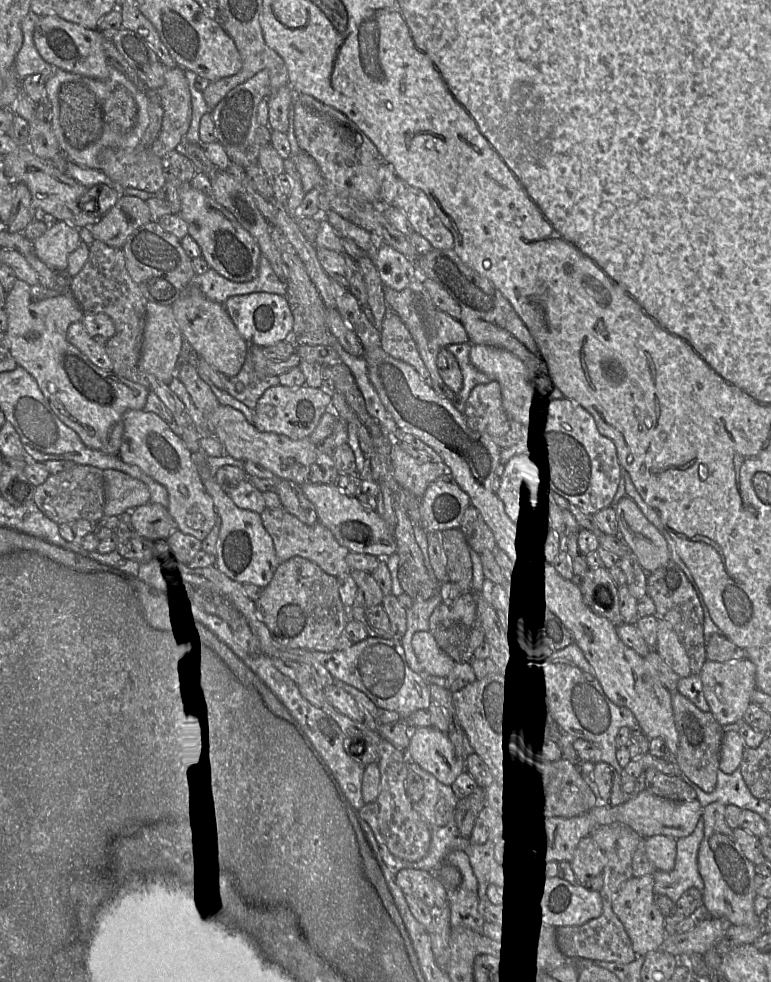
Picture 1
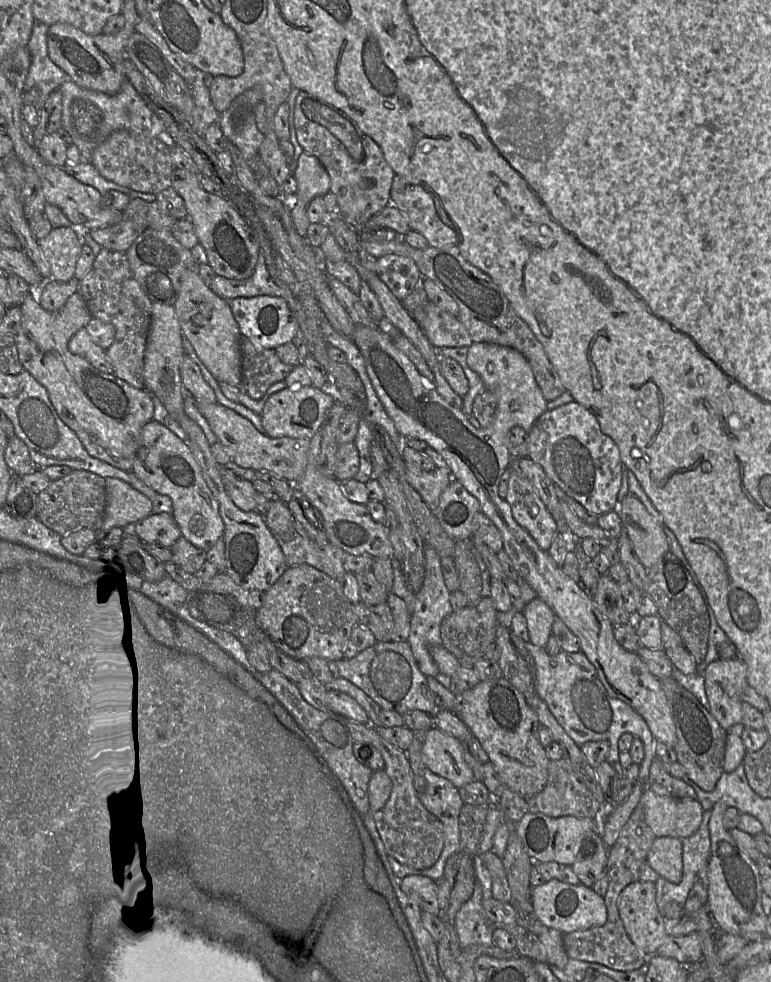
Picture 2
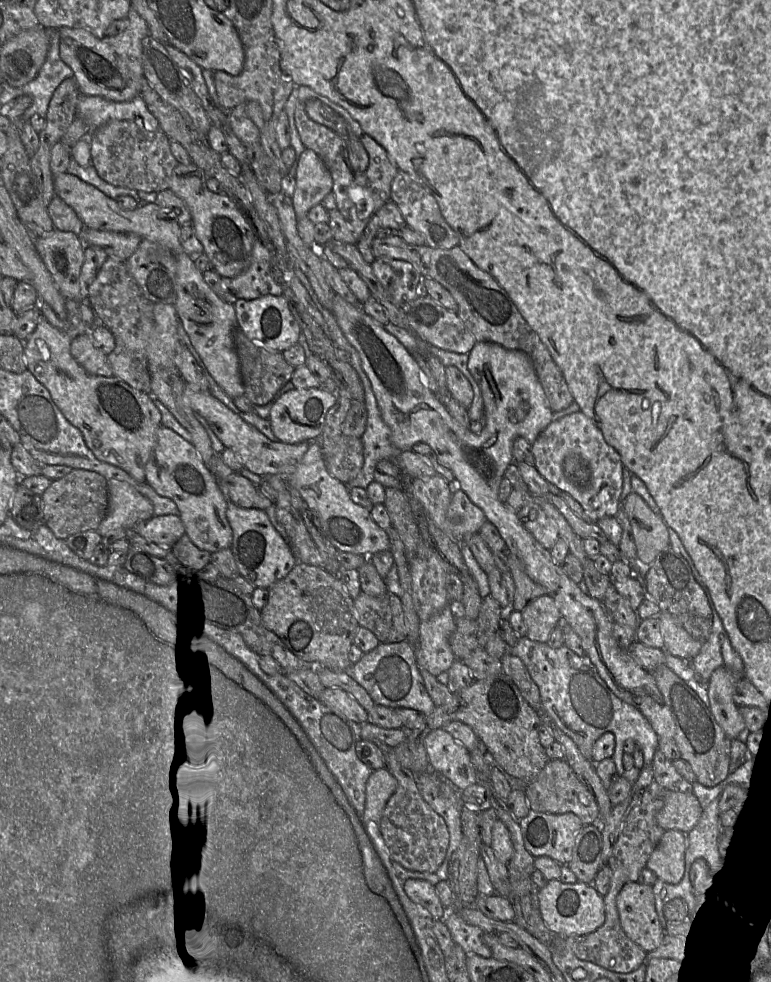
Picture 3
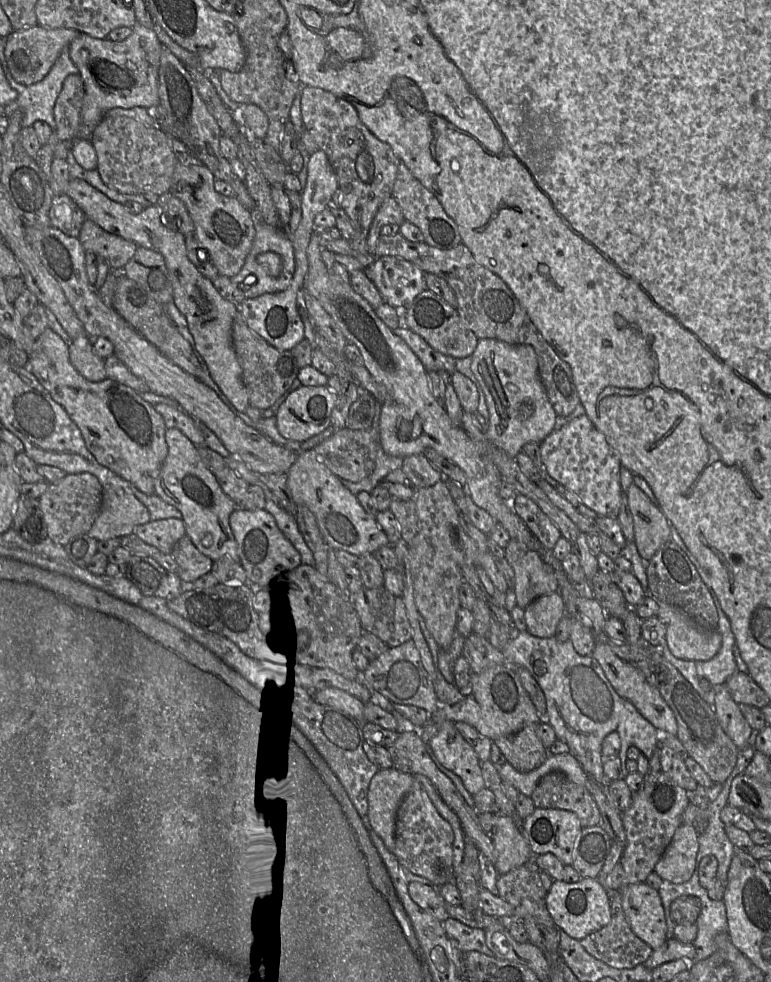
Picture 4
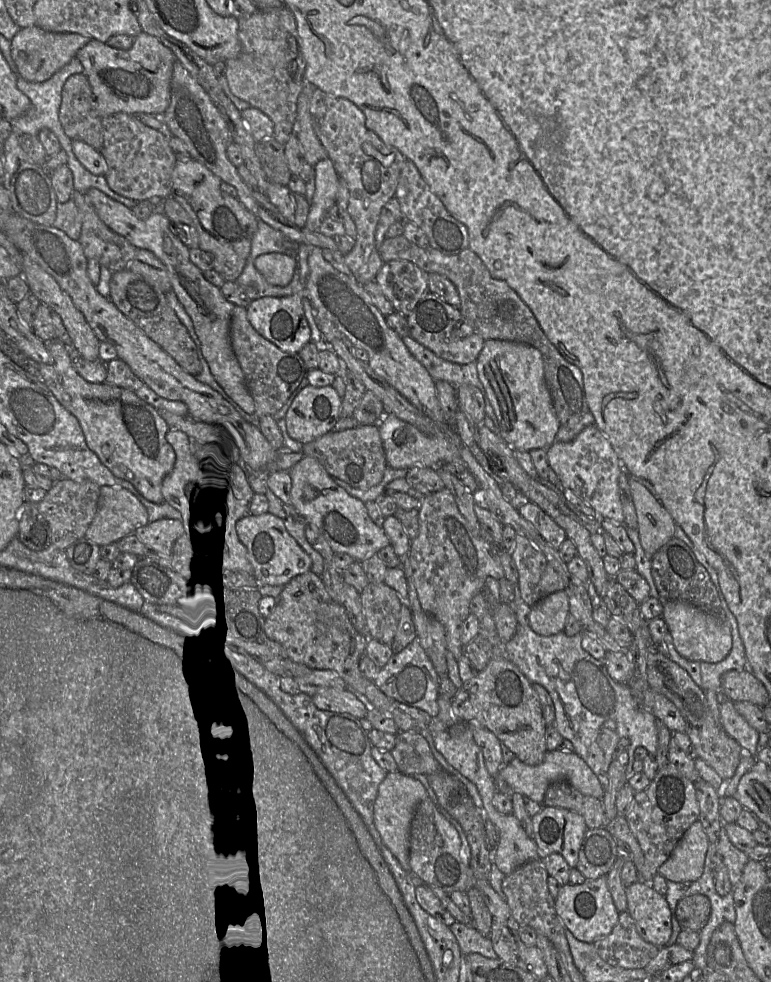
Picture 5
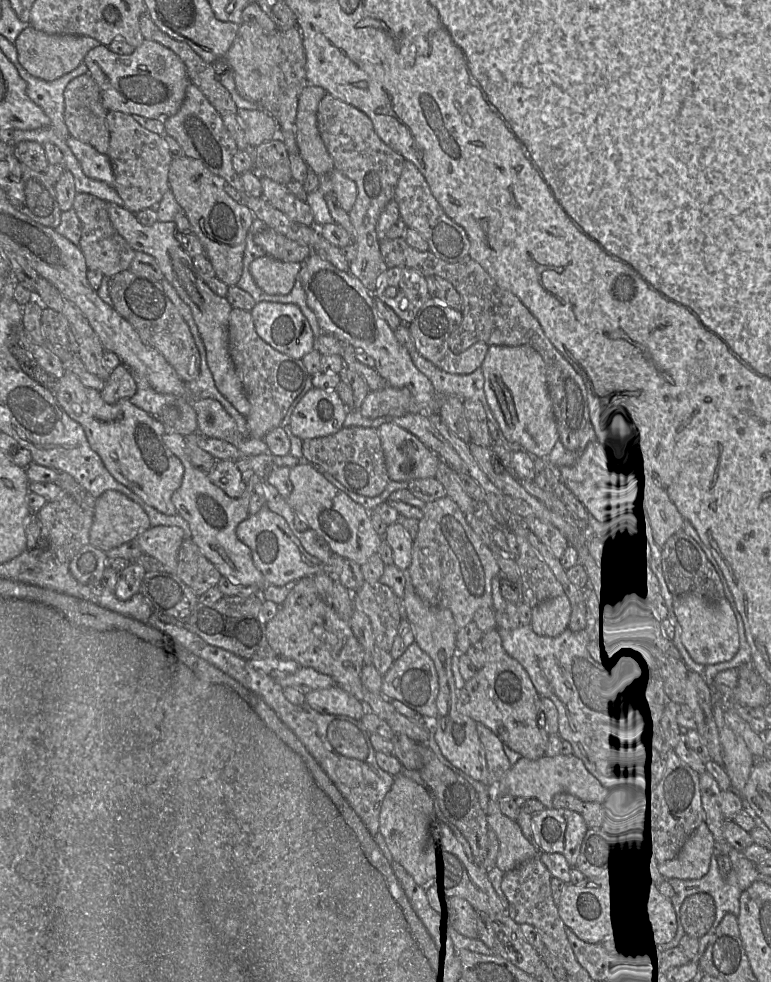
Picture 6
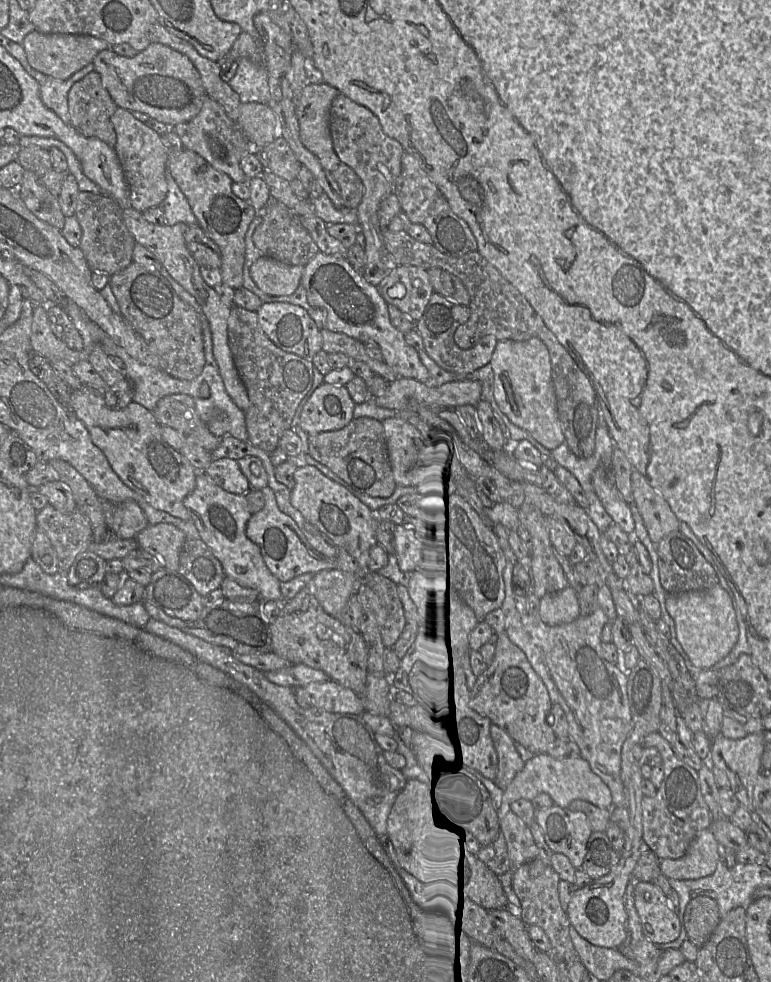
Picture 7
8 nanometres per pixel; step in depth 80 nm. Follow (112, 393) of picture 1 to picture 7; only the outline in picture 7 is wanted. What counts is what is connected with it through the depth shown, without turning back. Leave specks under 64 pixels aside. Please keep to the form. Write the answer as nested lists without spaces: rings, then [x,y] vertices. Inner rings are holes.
[[[85,385],[72,390],[69,408],[85,425],[93,444],[104,453],[113,471],[127,487],[139,494],[152,507],[182,520],[191,520],[191,514],[183,501],[194,490],[198,471],[181,454],[181,451],[176,451],[163,440],[161,425],[153,411],[135,402],[129,403],[120,410],[111,409],[104,402],[101,393]]]

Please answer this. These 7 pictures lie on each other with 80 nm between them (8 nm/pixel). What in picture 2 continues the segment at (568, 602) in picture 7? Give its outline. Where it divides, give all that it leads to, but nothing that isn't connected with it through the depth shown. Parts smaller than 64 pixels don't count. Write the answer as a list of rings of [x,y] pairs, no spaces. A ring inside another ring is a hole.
[[[539,597],[527,603],[523,609],[529,642],[544,647],[552,635],[552,624],[556,618],[553,610]]]

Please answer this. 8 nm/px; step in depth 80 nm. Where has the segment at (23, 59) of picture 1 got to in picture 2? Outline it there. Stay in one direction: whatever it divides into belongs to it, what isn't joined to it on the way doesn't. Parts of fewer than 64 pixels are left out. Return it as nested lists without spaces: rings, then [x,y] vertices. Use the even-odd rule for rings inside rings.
[[[35,21],[27,48],[32,62],[25,82],[25,89],[36,88],[39,92],[35,107],[44,107],[49,95],[61,84],[70,80],[69,75],[58,67],[49,57],[47,49],[47,34],[49,26],[41,21]]]

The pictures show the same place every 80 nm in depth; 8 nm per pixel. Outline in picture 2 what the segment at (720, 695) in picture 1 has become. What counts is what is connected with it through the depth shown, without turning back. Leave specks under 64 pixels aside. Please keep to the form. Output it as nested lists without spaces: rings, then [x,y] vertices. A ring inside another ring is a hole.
[[[739,657],[717,659],[703,673],[710,713],[725,730],[743,724],[742,694],[749,685],[747,665]]]

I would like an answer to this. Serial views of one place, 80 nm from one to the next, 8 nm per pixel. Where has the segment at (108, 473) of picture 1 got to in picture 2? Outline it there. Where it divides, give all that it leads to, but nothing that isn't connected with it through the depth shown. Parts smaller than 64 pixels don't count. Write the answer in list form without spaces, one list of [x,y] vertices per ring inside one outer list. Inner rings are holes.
[[[105,478],[107,505],[101,529],[131,528],[152,514],[152,502],[140,491],[118,478]]]

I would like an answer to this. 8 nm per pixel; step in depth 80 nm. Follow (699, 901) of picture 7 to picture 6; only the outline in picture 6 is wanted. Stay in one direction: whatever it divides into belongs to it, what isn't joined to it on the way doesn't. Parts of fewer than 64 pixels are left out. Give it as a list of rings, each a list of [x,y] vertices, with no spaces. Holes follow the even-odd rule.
[[[706,893],[688,896],[680,908],[680,921],[684,932],[697,939],[701,939],[712,929],[715,916],[714,899]]]

